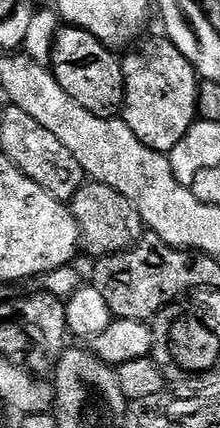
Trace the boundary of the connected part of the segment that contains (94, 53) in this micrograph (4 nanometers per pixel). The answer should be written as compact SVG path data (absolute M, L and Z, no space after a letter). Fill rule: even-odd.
M66 24L58 28L53 41L51 72L59 87L63 87L75 103L87 107L96 117L114 116L125 104L125 80L118 54L79 27Z

